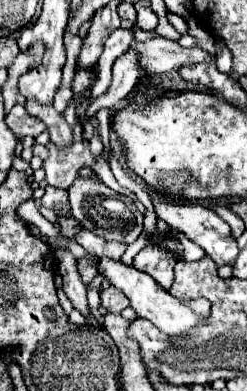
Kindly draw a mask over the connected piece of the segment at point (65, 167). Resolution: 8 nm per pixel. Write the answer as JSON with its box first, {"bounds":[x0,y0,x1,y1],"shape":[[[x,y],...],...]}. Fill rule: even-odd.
{"bounds":[43,122,146,215],"shape":[[[77,122],[77,126],[73,128],[73,134],[75,134],[75,144],[71,148],[65,148],[65,150],[57,150],[53,148],[53,144],[49,142],[47,148],[49,148],[49,158],[43,162],[43,170],[45,170],[45,184],[51,184],[51,186],[57,186],[57,188],[69,188],[69,184],[77,178],[77,170],[81,166],[89,166],[93,168],[95,172],[99,172],[101,176],[101,182],[105,186],[109,186],[111,190],[115,192],[129,196],[137,209],[144,215],[146,208],[138,201],[134,194],[127,191],[125,188],[121,188],[115,180],[115,176],[111,174],[111,168],[109,164],[105,162],[105,158],[99,158],[95,160],[89,152],[89,146],[83,144],[83,130],[81,130],[81,124]]]}

